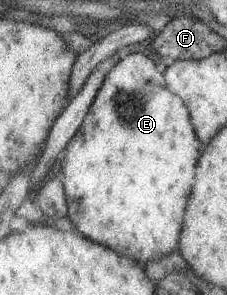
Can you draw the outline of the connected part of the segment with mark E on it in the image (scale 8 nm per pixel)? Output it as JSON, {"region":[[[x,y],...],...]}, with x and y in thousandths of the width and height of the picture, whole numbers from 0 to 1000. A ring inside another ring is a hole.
{"region":[[[568,180],[476,231],[463,278],[295,508],[264,593],[300,664],[300,749],[366,800],[634,895],[793,847],[815,705],[903,488],[859,454],[828,353],[740,295],[727,247],[665,197]]]}

